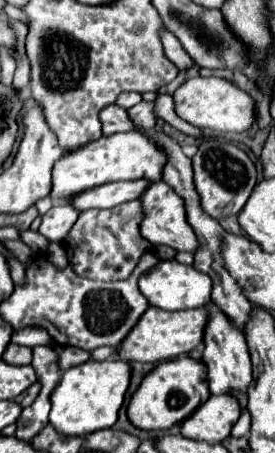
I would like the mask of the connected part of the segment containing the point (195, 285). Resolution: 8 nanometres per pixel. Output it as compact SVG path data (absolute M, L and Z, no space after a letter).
M159 261L153 269L139 277L139 289L147 297L149 305L161 307L165 311L195 309L207 305L211 299L211 279L205 273L197 273L191 265L181 265L173 261Z

